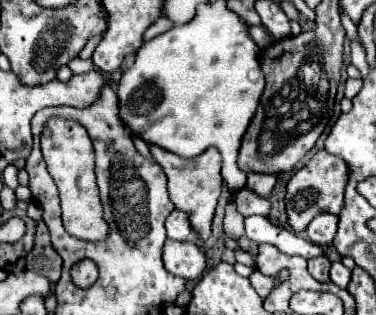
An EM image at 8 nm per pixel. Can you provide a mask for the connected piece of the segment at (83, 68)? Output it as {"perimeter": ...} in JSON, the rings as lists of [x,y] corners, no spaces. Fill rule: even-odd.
{"perimeter":[[[74,58],[74,60],[70,60],[70,64],[68,64],[68,66],[72,68],[72,72],[74,72],[74,74],[82,74],[82,72],[90,72],[90,70],[94,68],[94,62],[92,62],[92,58],[88,58],[88,60]]]}

